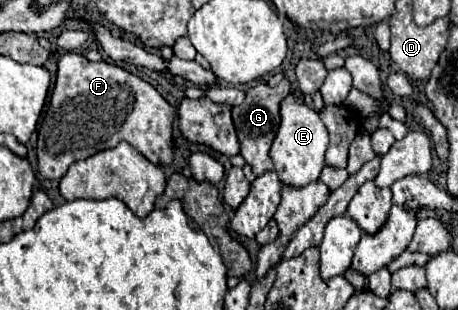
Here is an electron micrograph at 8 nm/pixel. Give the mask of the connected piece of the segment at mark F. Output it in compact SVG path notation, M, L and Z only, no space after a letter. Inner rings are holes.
M65 53L57 63L57 81L39 127L39 173L47 179L61 179L73 161L87 159L121 141L131 143L155 165L169 165L173 161L173 121L175 107L141 77L113 63L91 63L83 55Z

